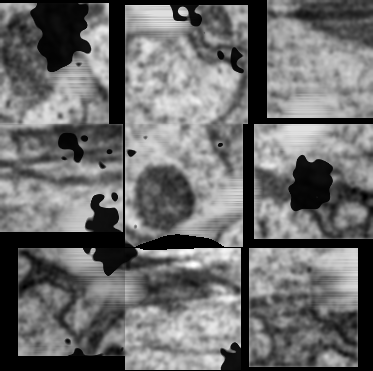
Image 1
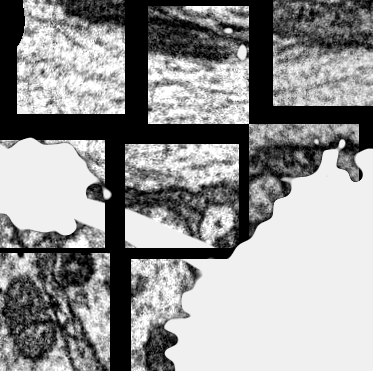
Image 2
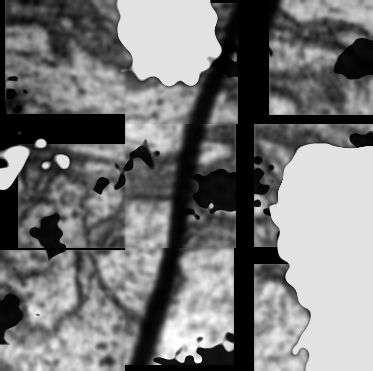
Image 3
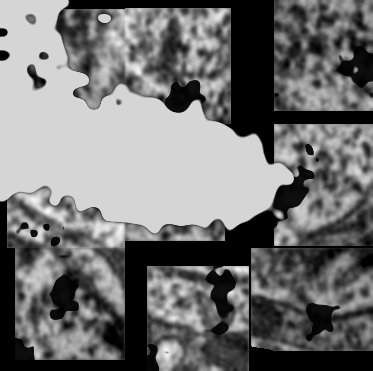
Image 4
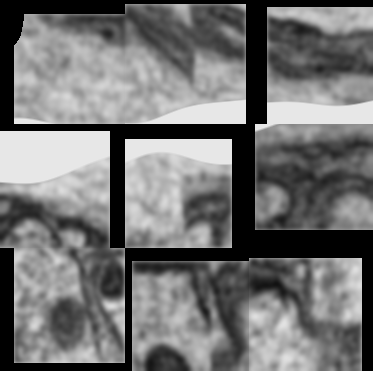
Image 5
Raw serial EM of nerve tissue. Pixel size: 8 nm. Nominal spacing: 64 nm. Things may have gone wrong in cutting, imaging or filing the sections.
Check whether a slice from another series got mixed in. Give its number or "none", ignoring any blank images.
4

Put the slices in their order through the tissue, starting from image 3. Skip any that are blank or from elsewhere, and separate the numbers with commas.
3, 5, 2, 1

